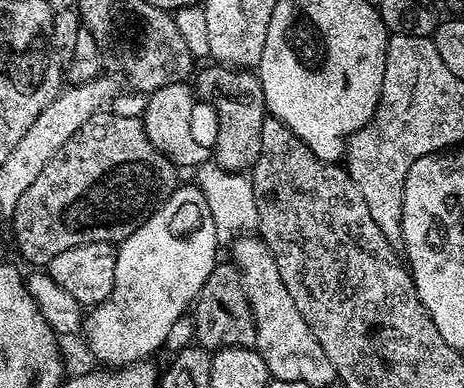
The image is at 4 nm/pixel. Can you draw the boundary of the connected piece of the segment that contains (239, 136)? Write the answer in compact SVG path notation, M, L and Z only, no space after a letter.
M211 65L195 72L194 91L201 100L212 99L216 110L214 159L228 171L251 172L262 149L262 125L266 118L264 94L259 74L252 69Z

